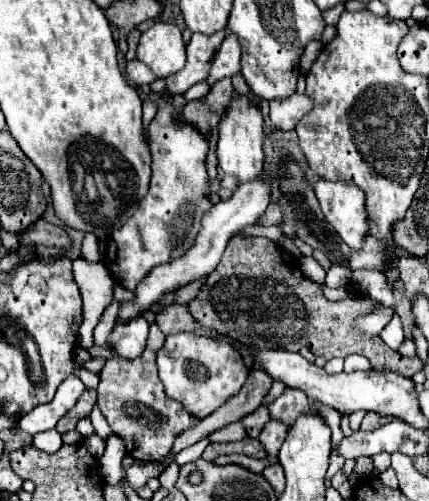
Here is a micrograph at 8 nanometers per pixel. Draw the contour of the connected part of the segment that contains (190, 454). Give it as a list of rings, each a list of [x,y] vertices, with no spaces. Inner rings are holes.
[[[204,438],[204,440],[196,442],[194,446],[190,446],[190,448],[182,450],[182,452],[180,452],[180,456],[176,456],[176,462],[178,462],[180,466],[184,466],[184,464],[188,464],[188,462],[192,462],[192,460],[200,458],[200,456],[202,456],[202,452],[204,452],[204,448],[206,448],[206,444],[208,444],[208,440]]]

